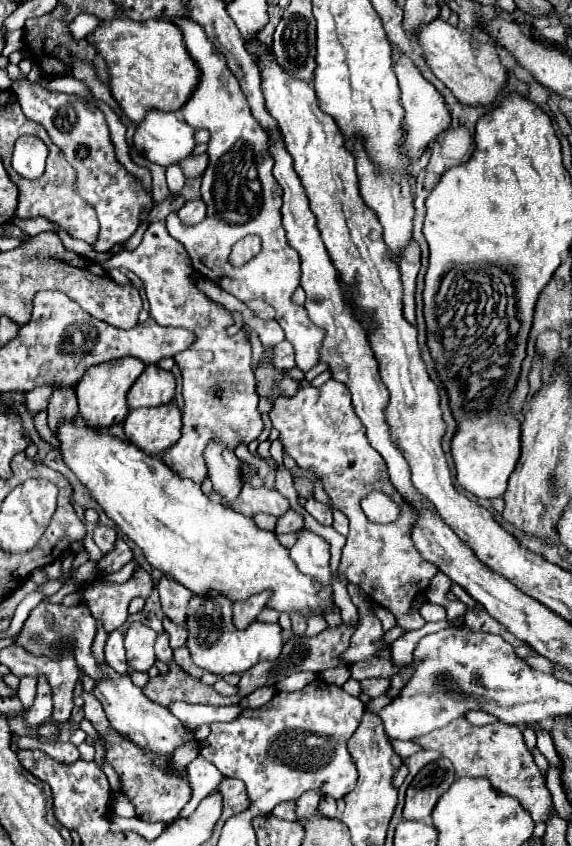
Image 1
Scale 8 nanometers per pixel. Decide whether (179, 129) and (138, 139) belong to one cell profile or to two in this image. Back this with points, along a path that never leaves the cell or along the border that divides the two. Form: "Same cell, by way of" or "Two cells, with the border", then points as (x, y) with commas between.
Same cell, by way of (155, 144)

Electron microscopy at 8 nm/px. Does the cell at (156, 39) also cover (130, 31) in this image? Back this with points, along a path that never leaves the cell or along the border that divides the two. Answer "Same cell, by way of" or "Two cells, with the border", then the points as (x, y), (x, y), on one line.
Same cell, by way of (143, 33)

